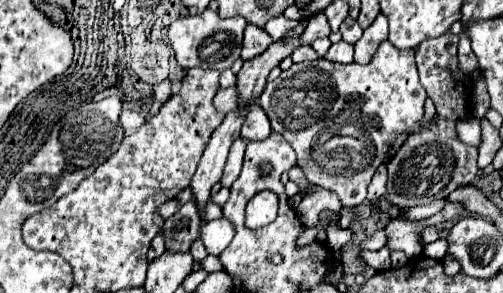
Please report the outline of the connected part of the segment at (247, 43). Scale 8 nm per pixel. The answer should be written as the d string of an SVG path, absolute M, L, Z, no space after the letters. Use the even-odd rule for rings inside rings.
M248 24L244 30L244 44L242 44L242 60L250 60L254 56L260 56L260 52L266 52L266 48L272 44L272 38L266 34L264 28L258 28L254 24Z

